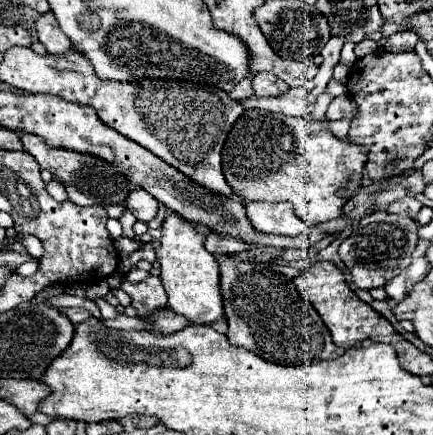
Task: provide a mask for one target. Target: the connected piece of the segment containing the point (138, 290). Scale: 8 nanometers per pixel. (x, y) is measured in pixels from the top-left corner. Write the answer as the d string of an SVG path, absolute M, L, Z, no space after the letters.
M149 276L139 284L123 282L121 290L125 290L131 296L131 300L133 300L131 306L137 308L139 318L149 316L151 312L155 312L159 308L167 308L167 294L161 284L161 278L157 278L157 276Z

